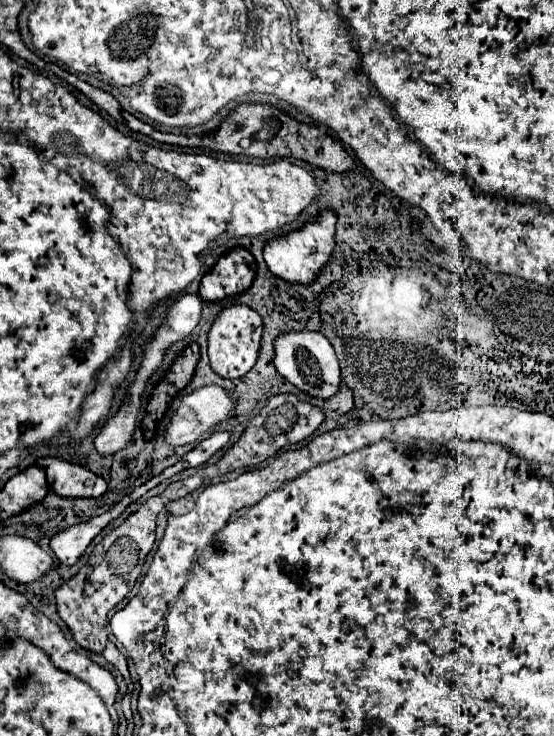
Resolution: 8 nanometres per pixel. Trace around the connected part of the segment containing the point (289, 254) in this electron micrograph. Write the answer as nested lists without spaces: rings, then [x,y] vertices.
[[[323,212],[317,220],[305,224],[299,232],[291,232],[283,238],[275,238],[275,240],[269,240],[265,244],[265,250],[263,250],[263,256],[265,256],[265,264],[269,268],[269,272],[285,282],[291,282],[291,284],[313,284],[319,276],[319,272],[327,266],[329,258],[331,258],[331,252],[335,248],[335,220],[333,214],[329,212]]]

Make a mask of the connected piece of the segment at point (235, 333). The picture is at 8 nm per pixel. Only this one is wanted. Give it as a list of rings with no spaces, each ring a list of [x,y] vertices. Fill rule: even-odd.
[[[233,304],[225,308],[213,322],[209,330],[209,360],[215,374],[221,378],[241,378],[245,376],[257,362],[259,346],[261,346],[261,316],[255,310],[249,310],[249,306]]]

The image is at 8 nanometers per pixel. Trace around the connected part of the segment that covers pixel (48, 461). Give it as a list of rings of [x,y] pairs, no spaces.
[[[39,458],[37,466],[45,472],[49,488],[61,498],[99,498],[107,492],[107,482],[83,466],[57,458]]]

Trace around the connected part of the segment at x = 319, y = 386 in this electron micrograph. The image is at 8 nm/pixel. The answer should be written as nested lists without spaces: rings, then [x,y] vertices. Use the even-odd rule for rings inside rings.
[[[297,332],[297,334],[281,334],[275,342],[275,368],[287,378],[295,388],[313,398],[331,398],[339,392],[341,386],[341,370],[329,340],[319,332]]]

